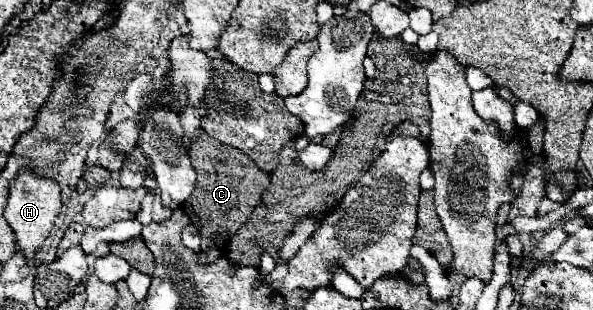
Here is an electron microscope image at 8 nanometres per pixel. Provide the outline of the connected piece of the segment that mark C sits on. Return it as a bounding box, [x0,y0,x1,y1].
[181,130,269,246]

